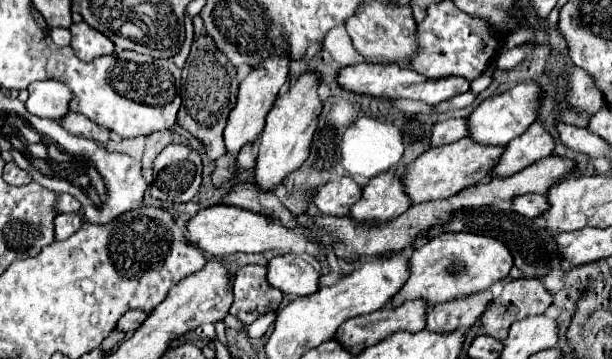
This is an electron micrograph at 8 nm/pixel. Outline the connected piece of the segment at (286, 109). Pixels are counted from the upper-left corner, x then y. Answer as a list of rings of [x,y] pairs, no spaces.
[[[307,72],[299,76],[289,90],[277,98],[275,106],[267,114],[267,124],[257,142],[257,164],[255,164],[255,186],[261,192],[273,192],[285,176],[295,172],[309,156],[309,146],[317,128],[317,116],[321,112],[321,100],[317,96],[319,80],[315,74]]]

